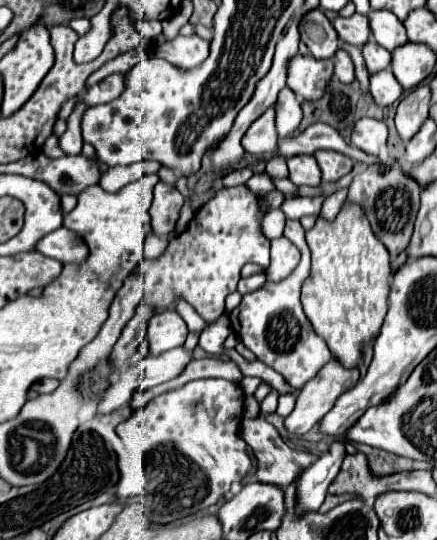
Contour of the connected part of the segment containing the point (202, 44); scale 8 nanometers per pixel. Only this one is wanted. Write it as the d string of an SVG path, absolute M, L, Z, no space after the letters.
M177 35L175 39L155 47L153 55L167 59L181 69L191 69L201 65L209 55L209 41L199 35Z

